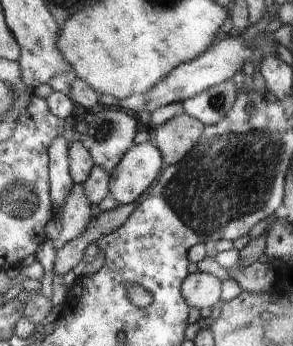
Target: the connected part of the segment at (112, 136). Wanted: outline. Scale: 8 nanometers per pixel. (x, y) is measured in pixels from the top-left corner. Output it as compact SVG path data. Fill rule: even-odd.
M99 108L91 116L89 138L84 143L93 161L104 171L112 171L128 153L136 135L136 121L122 111Z

